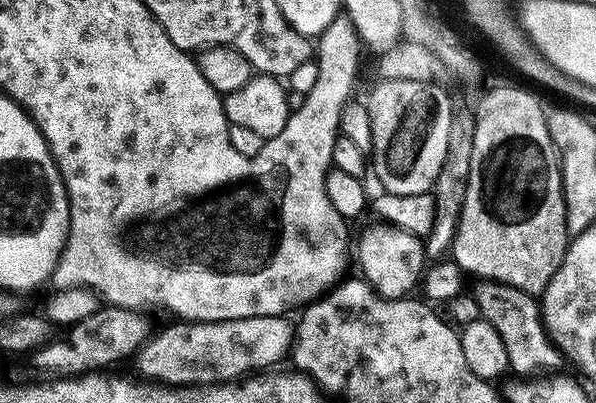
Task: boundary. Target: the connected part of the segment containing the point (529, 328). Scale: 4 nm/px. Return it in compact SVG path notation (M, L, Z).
M483 278L474 283L471 293L475 304L479 304L481 317L491 324L491 328L495 328L495 332L499 332L503 348L507 348L510 369L518 370L521 374L531 370L556 371L556 366L563 362L563 356L555 346L551 345L545 332L538 299L519 288L490 278Z

